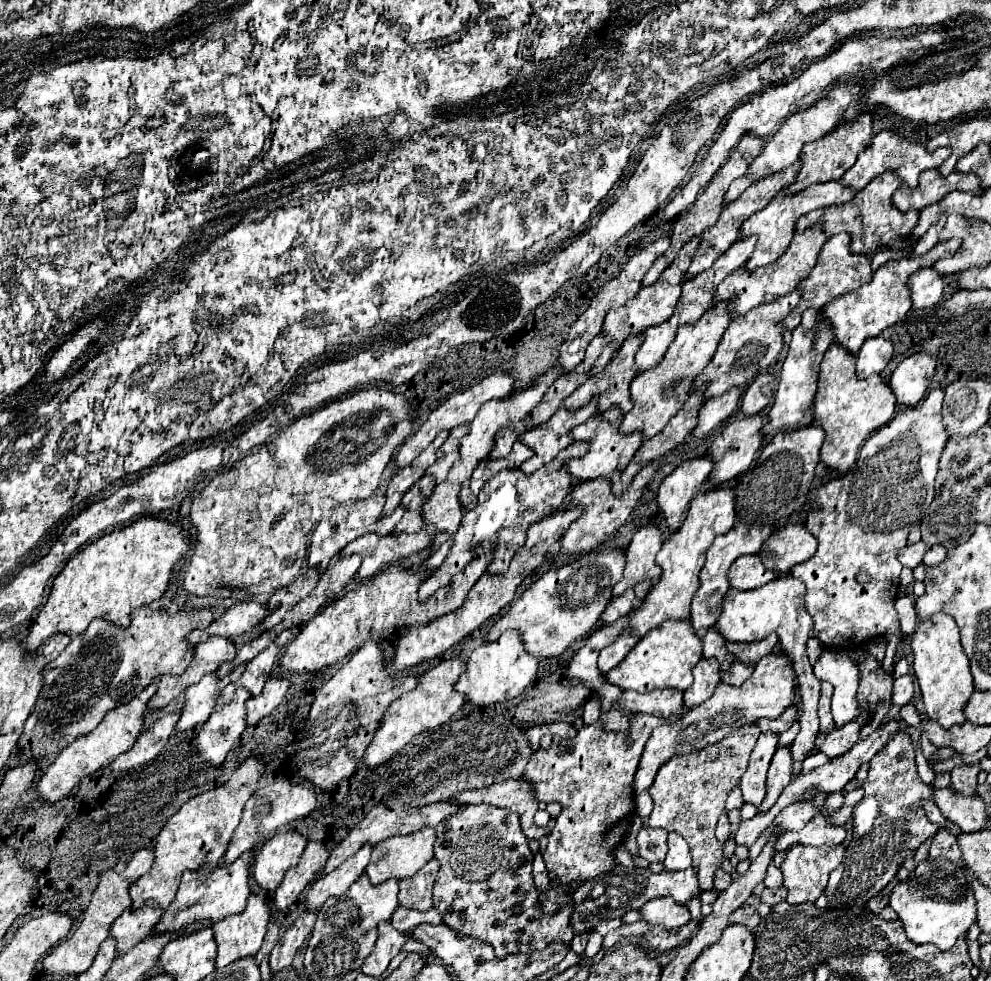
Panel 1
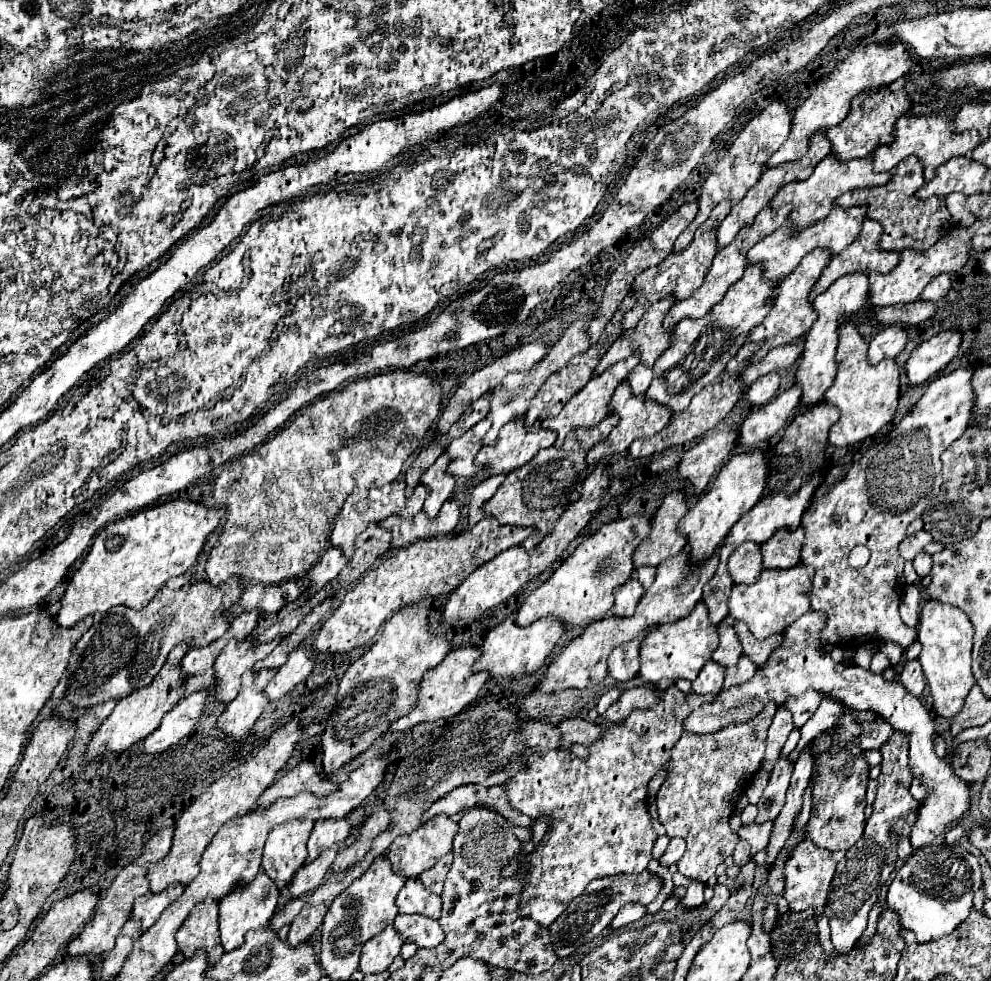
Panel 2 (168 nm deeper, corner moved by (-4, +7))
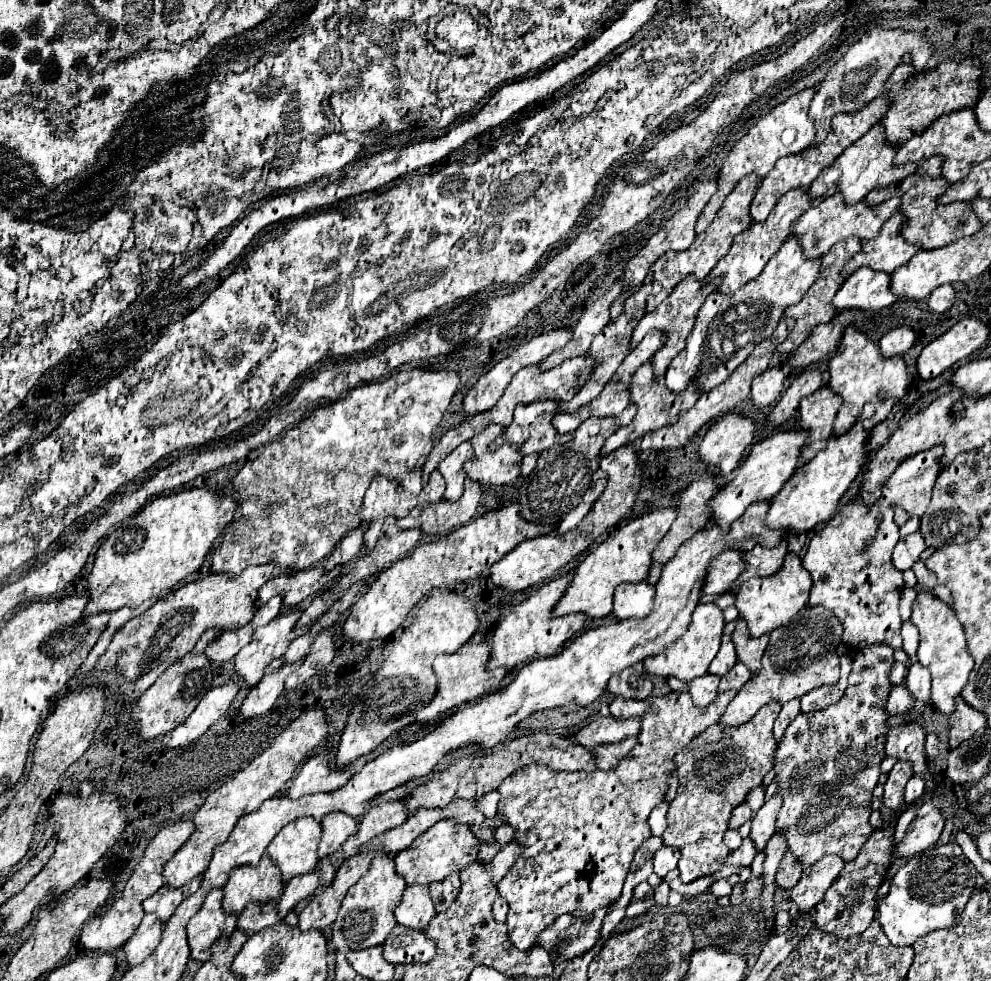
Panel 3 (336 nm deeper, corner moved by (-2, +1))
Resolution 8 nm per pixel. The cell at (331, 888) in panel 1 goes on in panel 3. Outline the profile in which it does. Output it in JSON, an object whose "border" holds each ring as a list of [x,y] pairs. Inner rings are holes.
{"border":[[[389,800],[383,804],[371,806],[367,810],[367,814],[363,816],[357,834],[351,836],[343,844],[343,858],[347,860],[347,858],[355,856],[361,850],[361,846],[365,846],[369,840],[373,840],[375,836],[379,836],[391,828],[397,828],[405,820],[407,820],[407,814],[405,814],[405,806],[401,800]]]}

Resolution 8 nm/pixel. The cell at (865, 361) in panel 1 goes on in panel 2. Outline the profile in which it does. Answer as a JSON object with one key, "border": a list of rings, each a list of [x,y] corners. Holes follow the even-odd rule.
{"border":[[[887,326],[869,342],[869,362],[879,364],[885,358],[897,358],[907,344],[907,332],[903,326]]]}

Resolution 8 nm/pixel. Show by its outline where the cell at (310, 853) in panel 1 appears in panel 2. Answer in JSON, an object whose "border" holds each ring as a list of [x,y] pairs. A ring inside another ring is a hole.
{"border":[[[325,818],[315,822],[315,828],[309,836],[309,858],[307,862],[315,860],[323,850],[327,850],[333,844],[345,842],[345,838],[351,834],[353,826],[345,818]]]}

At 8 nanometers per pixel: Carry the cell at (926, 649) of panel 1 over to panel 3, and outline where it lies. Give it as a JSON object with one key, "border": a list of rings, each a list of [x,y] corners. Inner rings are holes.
{"border":[[[919,592],[917,600],[913,602],[911,622],[919,628],[919,650],[917,662],[927,666],[933,678],[931,686],[931,702],[943,714],[955,712],[955,698],[961,694],[963,686],[967,684],[967,676],[973,668],[973,660],[967,648],[963,624],[959,624],[955,612],[935,594]]]}

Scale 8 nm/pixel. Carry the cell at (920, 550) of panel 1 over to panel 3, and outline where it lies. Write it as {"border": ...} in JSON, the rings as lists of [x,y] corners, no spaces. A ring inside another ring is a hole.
{"border":[[[915,532],[915,534],[909,534],[907,538],[901,538],[893,550],[893,564],[895,568],[899,570],[909,570],[917,560],[919,560],[919,554],[927,548],[921,532]]]}

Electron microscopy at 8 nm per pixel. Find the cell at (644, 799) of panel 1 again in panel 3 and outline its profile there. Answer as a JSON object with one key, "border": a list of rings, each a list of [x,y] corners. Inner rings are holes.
{"border":[[[661,802],[653,808],[651,816],[649,816],[649,826],[651,826],[651,834],[653,836],[661,836],[665,832],[665,814],[667,814],[667,808],[669,804],[667,802]]]}

